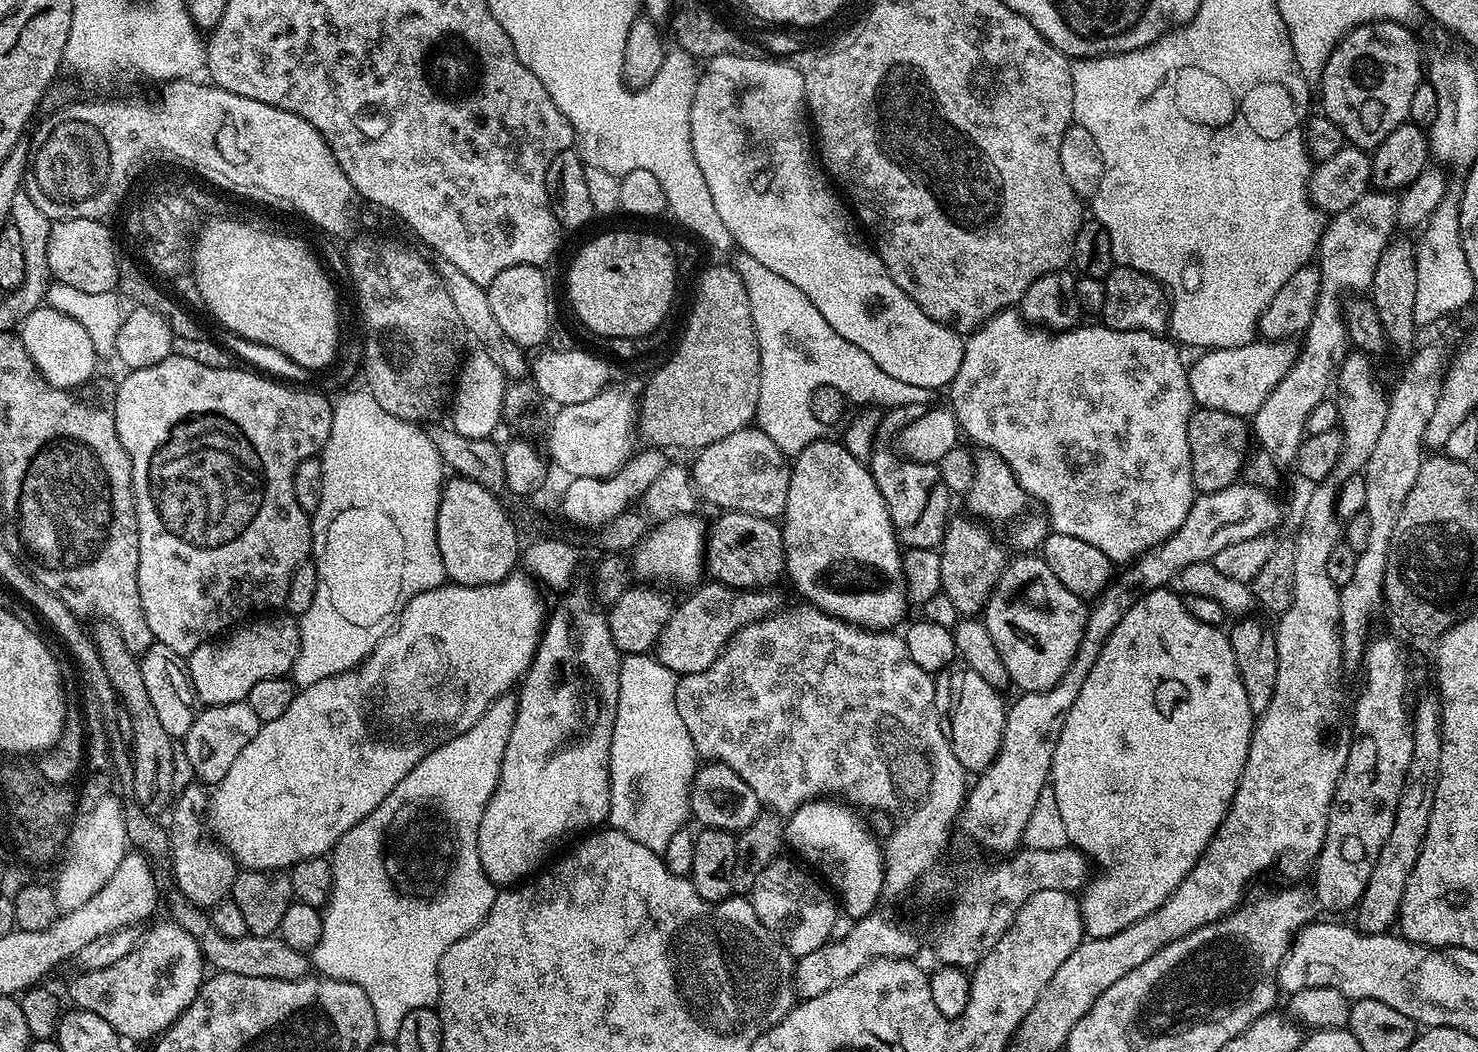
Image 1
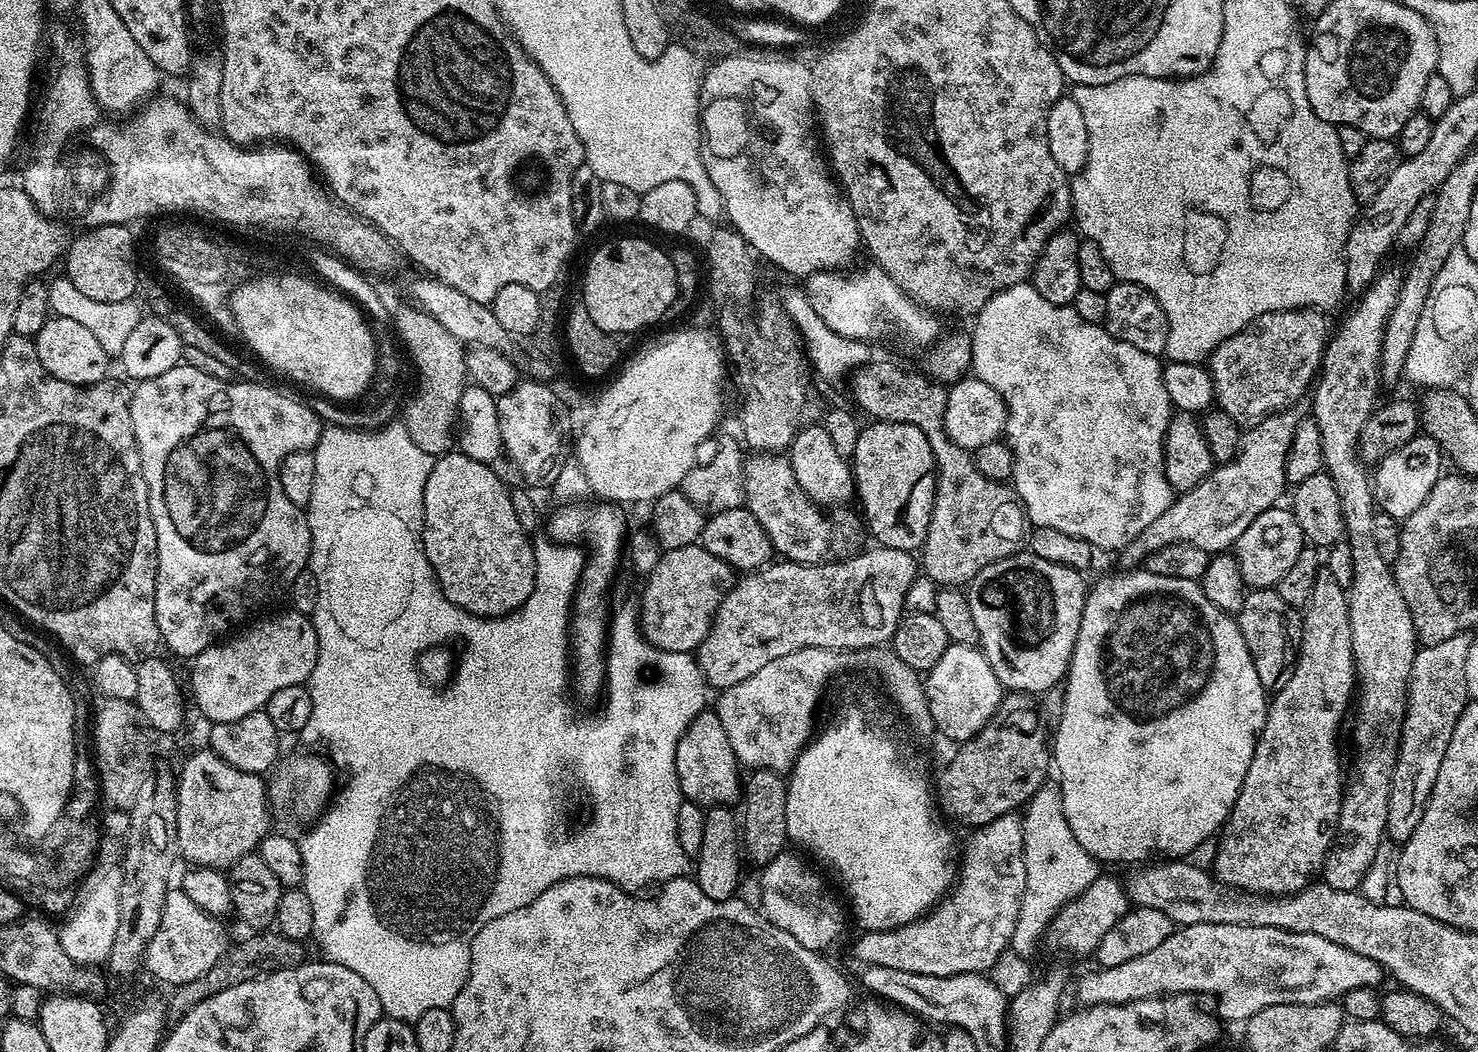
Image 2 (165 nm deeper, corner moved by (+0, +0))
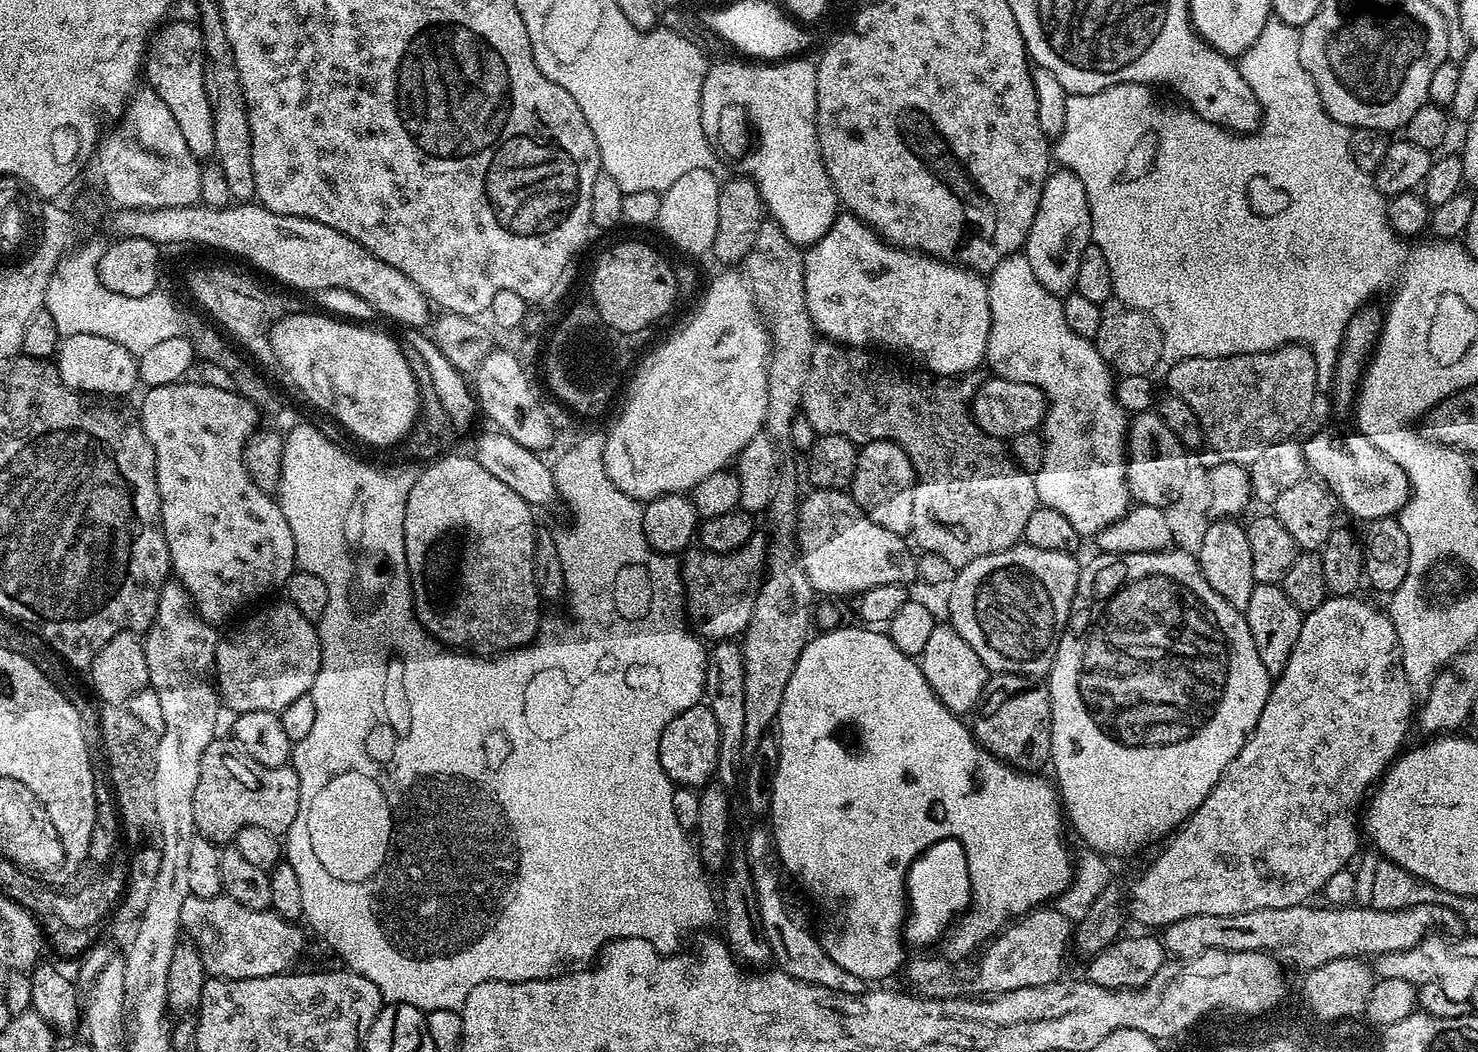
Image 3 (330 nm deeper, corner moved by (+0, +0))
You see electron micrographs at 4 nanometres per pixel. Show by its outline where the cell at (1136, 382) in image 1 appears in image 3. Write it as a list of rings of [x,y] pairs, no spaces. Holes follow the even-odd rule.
[[[1007,256],[992,269],[987,280],[986,315],[990,318],[990,334],[984,351],[987,367],[992,367],[992,372],[1002,379],[1036,386],[1047,400],[1047,412],[1042,423],[1044,457],[1039,470],[1034,473],[1040,504],[1050,510],[1058,510],[1058,514],[1066,514],[1081,537],[1095,537],[1097,532],[1110,526],[1110,522],[1118,522],[1118,518],[1126,515],[1130,507],[1126,474],[1130,416],[1116,400],[1113,369],[1108,367],[1091,339],[1070,330],[1063,314],[1061,297],[1046,290],[1046,286],[1034,278],[1027,256]]]

